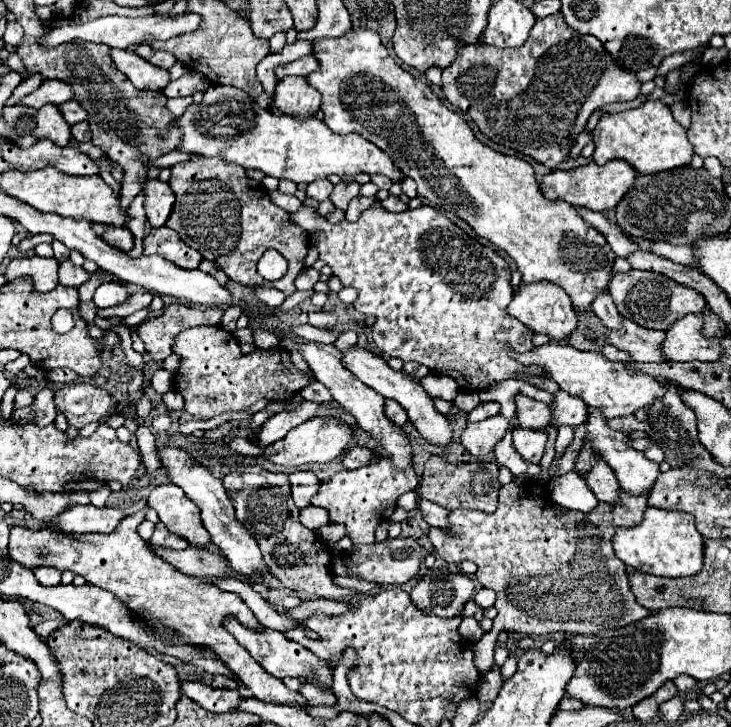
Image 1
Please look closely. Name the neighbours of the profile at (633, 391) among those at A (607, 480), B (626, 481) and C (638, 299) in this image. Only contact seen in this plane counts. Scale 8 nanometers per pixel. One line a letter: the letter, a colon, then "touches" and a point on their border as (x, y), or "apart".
A: apart
B: touches (600, 411)
C: apart

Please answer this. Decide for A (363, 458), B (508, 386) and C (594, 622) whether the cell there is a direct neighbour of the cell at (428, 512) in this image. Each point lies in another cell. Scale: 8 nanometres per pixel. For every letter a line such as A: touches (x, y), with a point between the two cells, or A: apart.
A: apart
B: apart
C: touches (443, 529)

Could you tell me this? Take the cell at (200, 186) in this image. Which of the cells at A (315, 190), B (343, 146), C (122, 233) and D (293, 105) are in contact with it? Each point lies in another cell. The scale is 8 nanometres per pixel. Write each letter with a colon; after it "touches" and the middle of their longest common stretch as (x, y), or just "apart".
A: apart
B: touches (228, 162)
C: apart
D: apart

